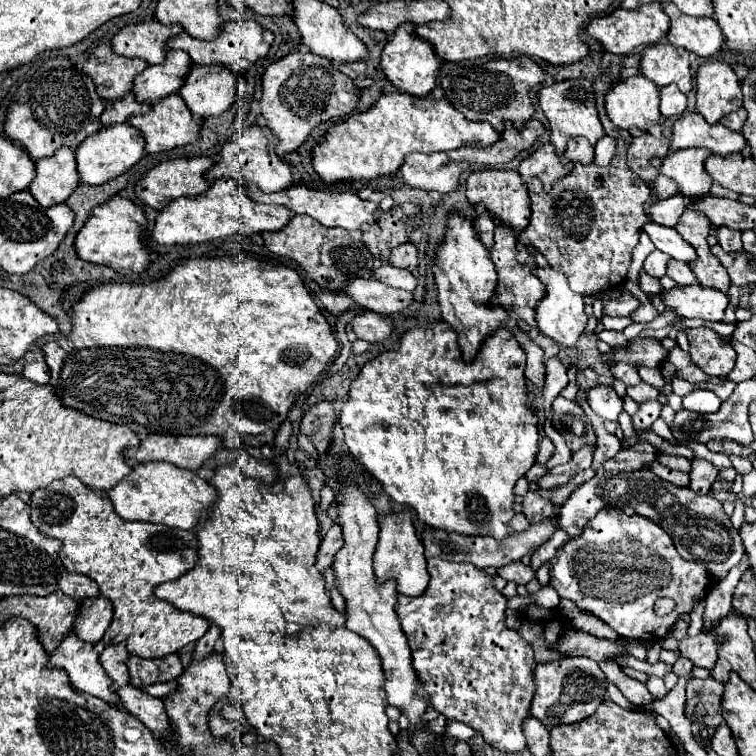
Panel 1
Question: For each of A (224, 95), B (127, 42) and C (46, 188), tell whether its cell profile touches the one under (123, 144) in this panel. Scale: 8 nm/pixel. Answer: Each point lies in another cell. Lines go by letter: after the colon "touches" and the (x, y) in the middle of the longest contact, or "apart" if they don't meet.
A: apart
B: apart
C: touches (76, 166)

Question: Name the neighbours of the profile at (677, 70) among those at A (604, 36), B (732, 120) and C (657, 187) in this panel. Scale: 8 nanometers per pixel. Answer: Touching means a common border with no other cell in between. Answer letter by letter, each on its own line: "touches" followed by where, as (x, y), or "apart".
A: touches (652, 44)
B: apart
C: apart

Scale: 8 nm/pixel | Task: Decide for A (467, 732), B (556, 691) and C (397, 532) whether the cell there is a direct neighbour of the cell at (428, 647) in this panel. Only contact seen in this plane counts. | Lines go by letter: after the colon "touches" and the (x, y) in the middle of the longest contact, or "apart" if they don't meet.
A: touches (463, 722)
B: touches (534, 688)
C: touches (425, 587)

